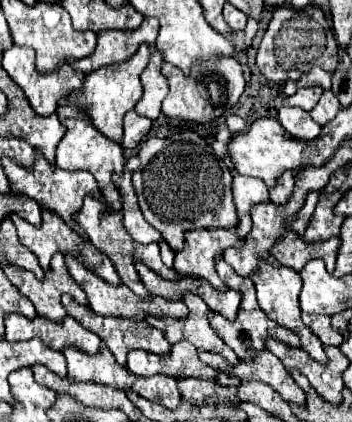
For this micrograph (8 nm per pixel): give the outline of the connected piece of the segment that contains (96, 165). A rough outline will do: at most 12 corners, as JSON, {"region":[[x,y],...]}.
{"region":[[62,105],[66,135],[56,165],[86,169],[112,209],[122,195],[112,175],[122,175],[120,143],[104,137],[86,107]]}

